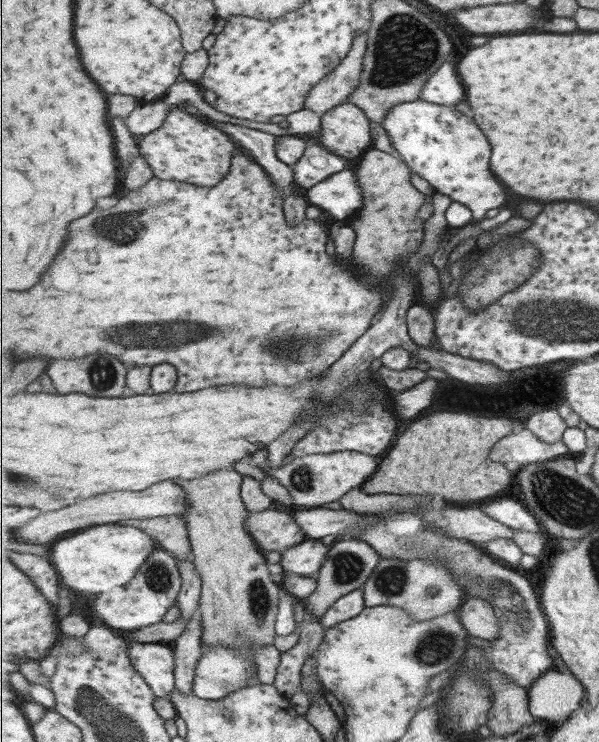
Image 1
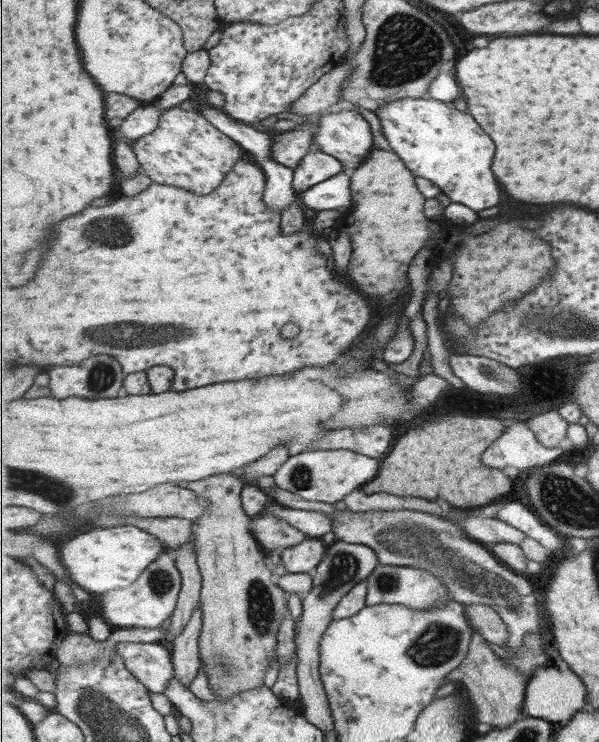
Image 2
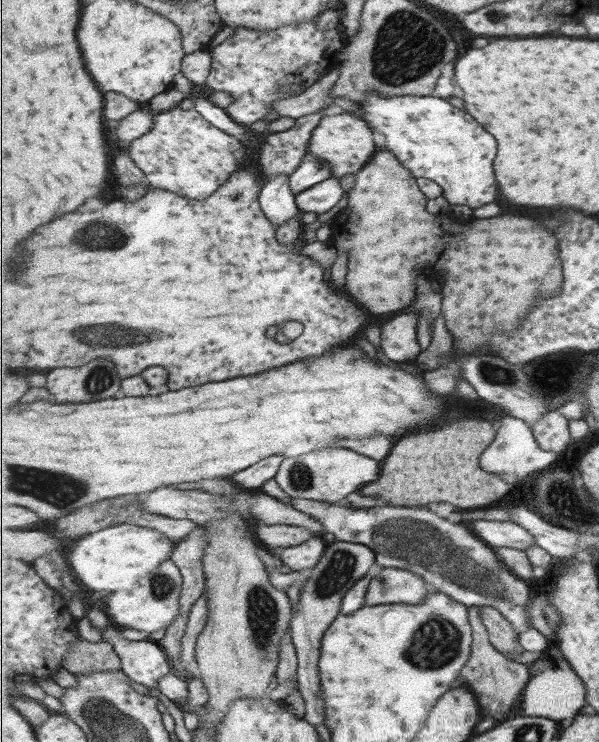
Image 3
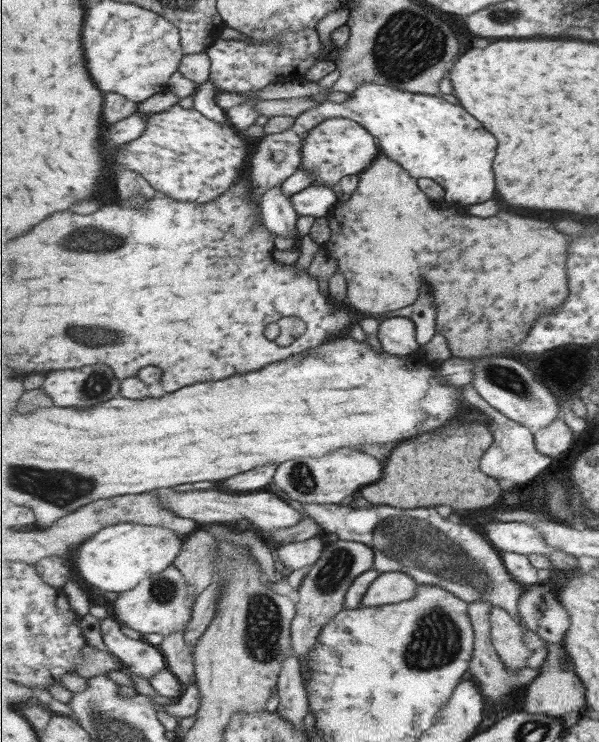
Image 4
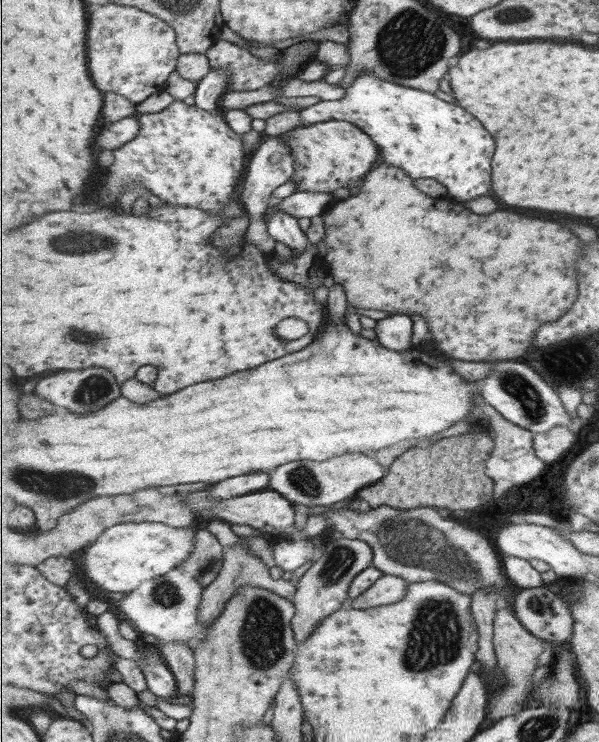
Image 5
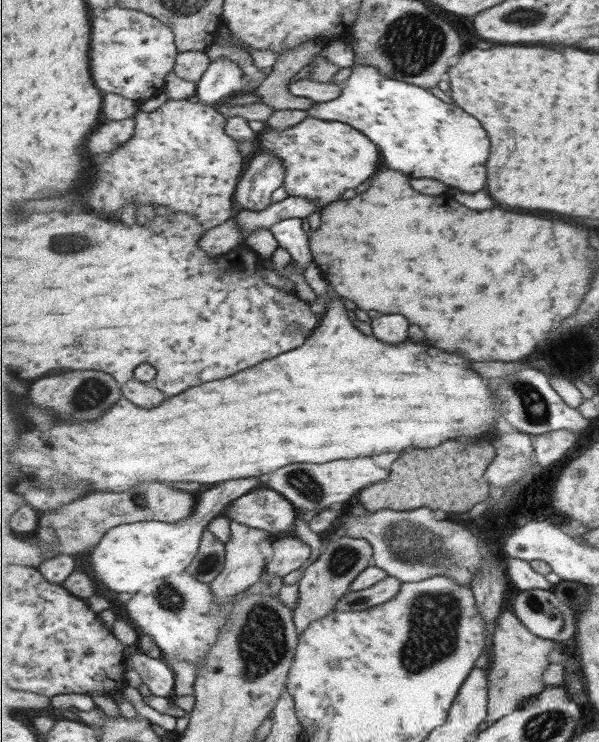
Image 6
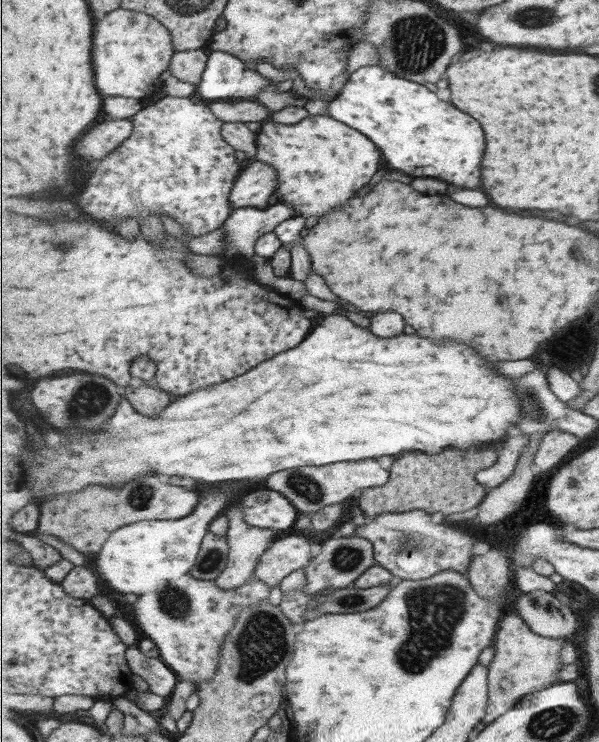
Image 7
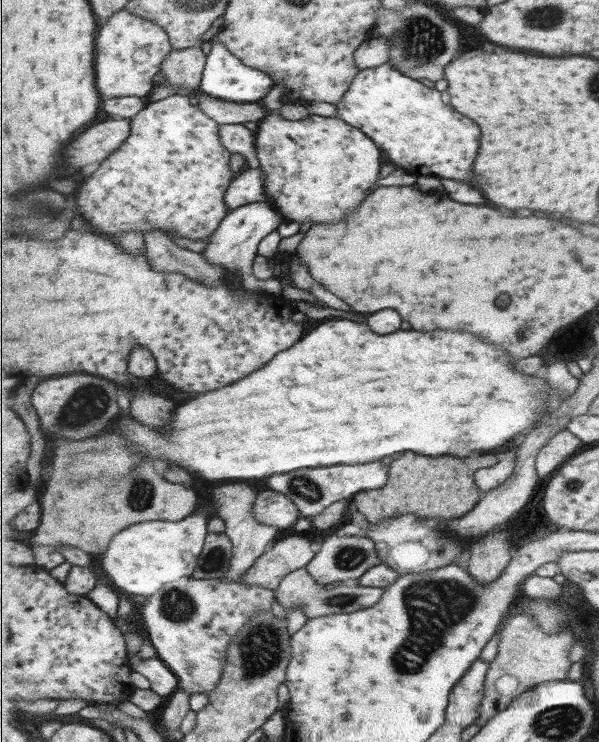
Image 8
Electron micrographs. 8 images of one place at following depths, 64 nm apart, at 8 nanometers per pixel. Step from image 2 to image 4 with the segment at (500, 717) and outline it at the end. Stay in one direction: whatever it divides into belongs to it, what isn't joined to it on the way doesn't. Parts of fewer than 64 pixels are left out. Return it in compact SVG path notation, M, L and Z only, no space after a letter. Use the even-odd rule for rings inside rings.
M479 598L479 600L470 603L469 612L475 630L475 652L473 660L471 661L471 675L469 678L479 684L479 688L482 690L482 696L485 698L487 704L499 706L499 704L503 704L502 701L513 697L519 688L527 688L533 683L533 681L537 679L537 675L541 673L541 670L523 667L523 669L519 669L519 671L511 671L511 669L507 667L507 663L501 659L501 655L499 655L492 642L491 609L493 609L493 604L491 604L489 600L485 600L485 598Z

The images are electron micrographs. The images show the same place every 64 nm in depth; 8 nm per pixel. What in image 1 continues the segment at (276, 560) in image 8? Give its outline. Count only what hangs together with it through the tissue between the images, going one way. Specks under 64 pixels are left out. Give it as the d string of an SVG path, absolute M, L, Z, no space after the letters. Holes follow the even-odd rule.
M308 539L298 546L283 551L280 562L284 573L316 577L323 562L327 560L331 546L320 540Z

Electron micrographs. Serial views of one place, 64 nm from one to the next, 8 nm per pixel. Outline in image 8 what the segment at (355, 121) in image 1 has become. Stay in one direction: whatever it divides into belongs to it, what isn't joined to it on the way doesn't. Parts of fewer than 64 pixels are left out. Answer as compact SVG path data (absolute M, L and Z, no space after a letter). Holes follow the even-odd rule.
M278 113L269 114L259 123L256 147L261 169L267 175L268 202L284 214L287 221L299 223L329 223L341 221L365 198L367 190L375 186L381 172L381 150L374 139L359 127L337 117L308 115L304 119L290 121Z

